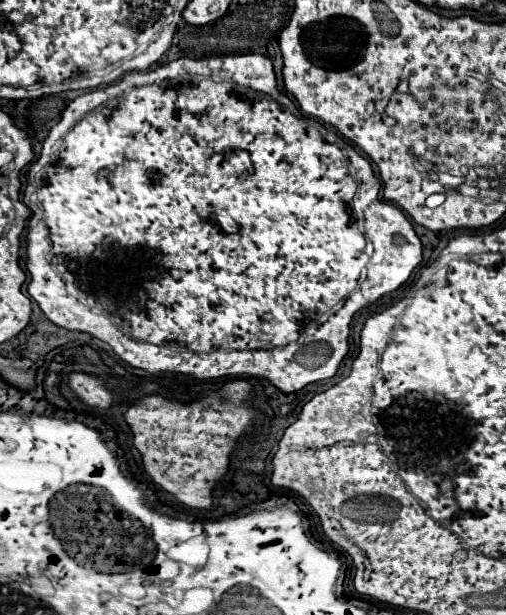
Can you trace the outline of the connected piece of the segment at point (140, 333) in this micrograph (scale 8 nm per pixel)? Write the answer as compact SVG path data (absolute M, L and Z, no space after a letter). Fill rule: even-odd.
M249 53L249 55L223 55L223 57L207 57L207 59L189 59L189 57L179 57L175 61L169 61L165 65L159 65L155 67L153 71L147 71L147 73L141 73L141 71L131 71L127 77L123 77L121 81L117 81L115 85L115 93L119 93L117 97L113 97L113 85L107 85L107 87L101 87L101 89L95 89L91 93L85 93L81 97L77 97L75 101L71 101L67 105L67 109L63 111L61 115L61 121L49 131L49 137L43 142L43 150L40 157L31 163L30 172L27 171L27 189L25 189L25 195L23 195L23 203L31 209L31 201L37 201L39 203L39 209L43 211L43 221L39 217L29 217L29 231L27 231L27 271L31 273L31 281L27 285L27 291L31 295L31 299L41 307L41 311L45 313L45 317L55 323L57 327L63 327L63 329L69 329L69 331L83 331L83 333L89 333L101 341L105 341L107 345L111 345L111 349L125 361L129 363L131 367L137 367L137 369L143 369L151 375L157 375L157 377L163 377L163 375L187 375L187 377L193 377L193 379L199 379L199 381L211 381L211 379L219 379L219 377L261 377L261 379L267 379L271 385L275 385L279 391L283 393L293 393L293 391L299 391L303 389L305 385L313 383L313 381L321 381L321 379L329 379L337 373L337 367L339 363L343 361L343 357L347 355L349 351L349 343L347 343L347 337L349 337L349 321L353 317L355 311L375 303L379 297L399 289L405 281L407 281L407 275L409 275L409 269L417 267L421 261L423 261L423 245L421 245L421 239L417 237L411 221L405 217L405 213L398 209L394 204L387 202L383 199L379 199L379 188L381 188L381 182L374 174L373 167L369 163L369 159L361 157L359 153L349 143L345 144L345 149L341 149L337 143L331 143L325 139L325 131L321 129L323 125L309 117L309 115L303 115L299 109L289 109L289 107L297 107L287 95L283 95L277 87L277 77L275 77L275 71L273 71L273 63L269 57L265 55L259 55L259 53ZM157 71L157 83L161 85L151 85L155 81L155 77L151 77L149 73L155 73ZM127 335L135 337L135 339L141 339L141 341L135 341Z

